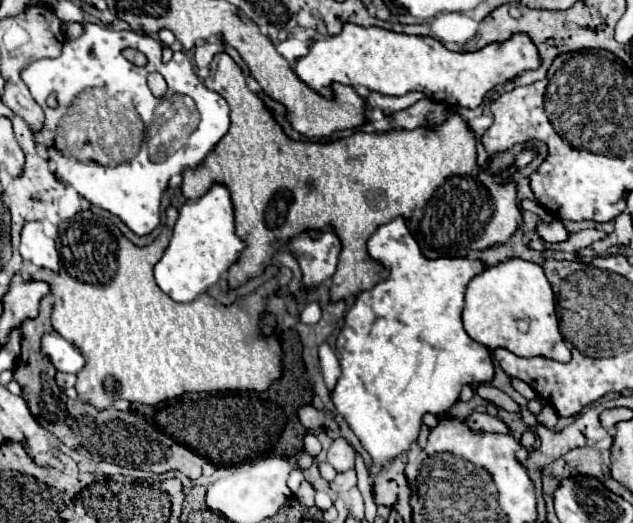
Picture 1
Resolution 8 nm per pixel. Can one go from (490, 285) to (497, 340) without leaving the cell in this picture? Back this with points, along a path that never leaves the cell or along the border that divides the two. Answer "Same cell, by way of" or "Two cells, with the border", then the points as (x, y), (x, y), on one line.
Same cell, by way of (490, 313)

